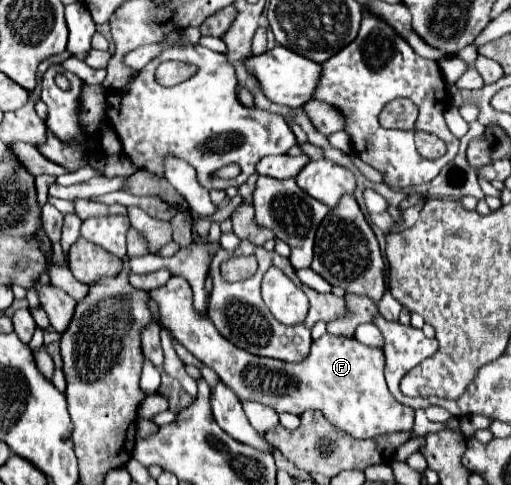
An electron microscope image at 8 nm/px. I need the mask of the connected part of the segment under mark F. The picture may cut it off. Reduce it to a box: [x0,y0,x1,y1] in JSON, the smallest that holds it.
[151,276,415,438]

